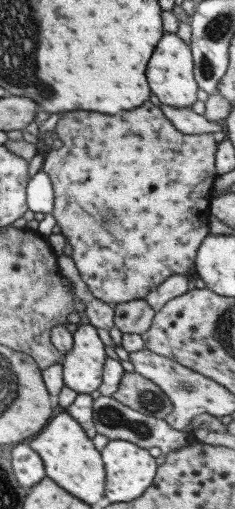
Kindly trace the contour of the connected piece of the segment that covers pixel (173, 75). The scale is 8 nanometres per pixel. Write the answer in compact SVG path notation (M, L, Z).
M163 33L158 40L148 66L146 66L146 80L160 104L174 108L190 107L196 100L196 81L193 77L193 61L188 45L184 44L176 34Z

